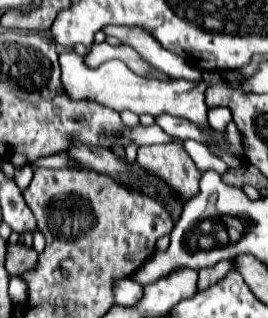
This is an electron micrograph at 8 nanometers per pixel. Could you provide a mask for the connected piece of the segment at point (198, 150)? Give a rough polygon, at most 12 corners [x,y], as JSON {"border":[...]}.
{"border":[[185,140],[183,146],[200,171],[213,169],[223,175],[224,161],[205,145]]}

